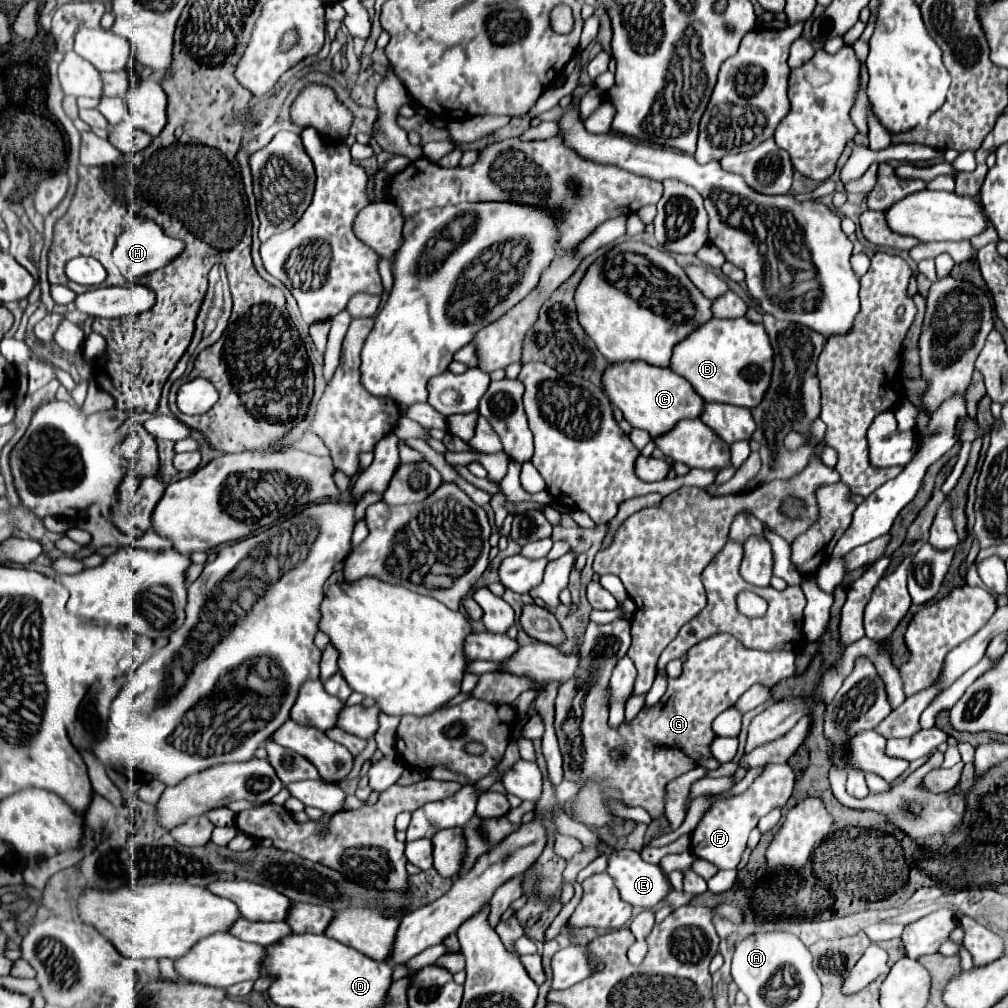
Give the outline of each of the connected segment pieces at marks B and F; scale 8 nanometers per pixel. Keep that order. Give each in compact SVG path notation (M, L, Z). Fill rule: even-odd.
M712 318L708 324L696 328L692 336L676 344L668 368L686 378L706 402L754 408L760 404L770 384L772 346L762 324L754 324L746 318Z
M768 764L764 774L760 778L756 778L754 784L746 792L742 792L730 800L716 802L704 814L702 822L692 832L692 844L690 844L692 854L702 858L702 860L708 860L710 864L714 864L720 870L736 868L736 864L740 862L740 856L746 848L750 830L756 828L758 820L762 816L766 816L772 808L776 808L776 806L782 808L788 802L792 788L794 788L792 768L788 764L782 764L782 766L780 764Z

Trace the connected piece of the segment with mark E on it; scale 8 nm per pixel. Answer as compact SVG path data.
M614 850L606 874L612 876L620 898L632 906L656 908L668 894L668 882L656 864L644 862L634 850Z

